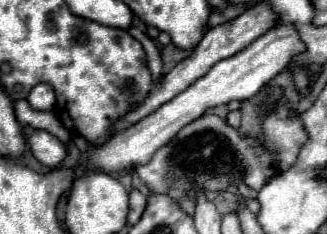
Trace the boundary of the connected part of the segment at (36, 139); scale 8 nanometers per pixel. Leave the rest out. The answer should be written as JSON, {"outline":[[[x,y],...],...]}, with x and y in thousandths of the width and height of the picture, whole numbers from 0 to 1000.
{"outline":[[[101,560],[95,568],[95,645],[113,671],[113,688],[125,688],[144,714],[180,714],[187,688],[205,662],[205,637],[187,603],[174,603],[174,585],[162,585],[156,568],[138,560]]]}

